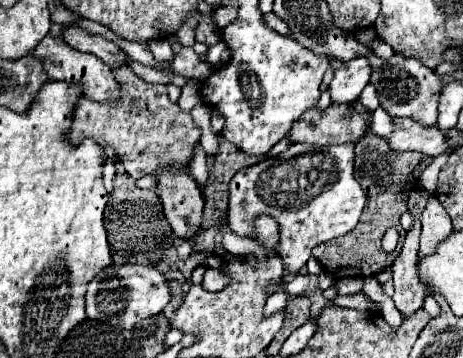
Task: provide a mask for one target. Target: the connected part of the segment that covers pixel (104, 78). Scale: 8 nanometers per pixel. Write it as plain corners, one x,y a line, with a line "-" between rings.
45,36
39,42
39,48
35,48
33,54
43,60
43,66
49,72
51,80
65,80
65,82
71,82
71,84
79,84
83,96
87,96
95,102
109,102
109,100
115,100
115,96
119,96
119,86
113,78
111,68
107,64
103,64
97,56
73,50
71,46
67,46
63,42
63,38

